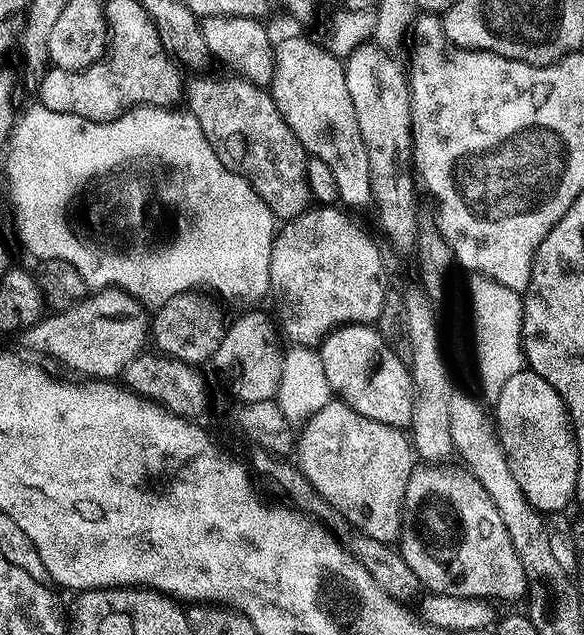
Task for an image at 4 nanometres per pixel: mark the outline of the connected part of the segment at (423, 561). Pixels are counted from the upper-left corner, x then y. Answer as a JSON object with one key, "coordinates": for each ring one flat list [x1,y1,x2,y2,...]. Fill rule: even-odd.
{"coordinates":[[459,500,455,502,459,514,467,518,463,522,463,542,457,560,457,586,451,586,445,570,425,552,423,544,417,538,417,532,405,524,402,525,399,537,399,551,402,558,415,570,415,578,419,578,422,589,429,592,438,592,448,596,466,596,484,602,493,600,517,600,526,595,525,575,523,562,519,562,519,554,515,554,515,546,511,546,511,534,507,534,507,526,503,526,503,518,495,520,497,524,487,524,485,518,477,516,477,504,465,504]]}

